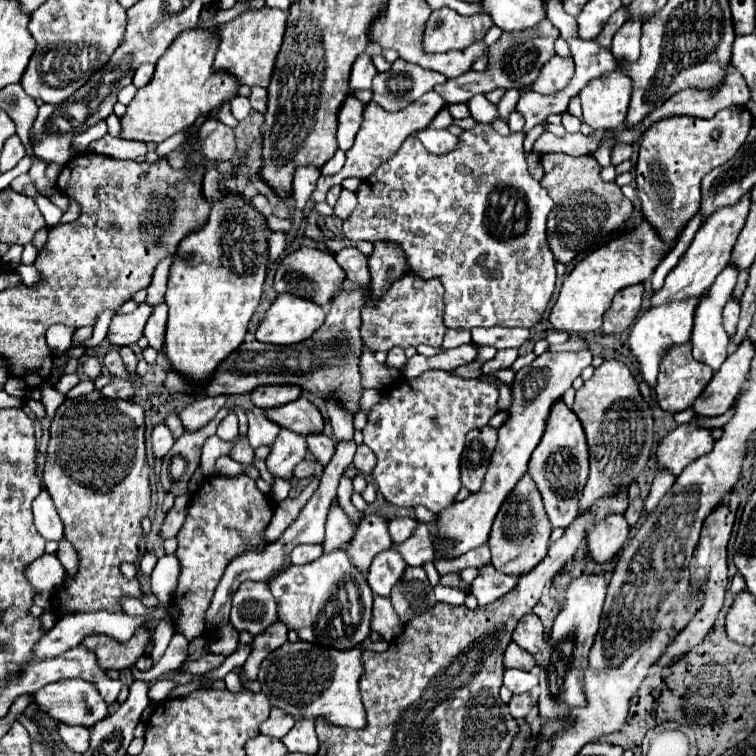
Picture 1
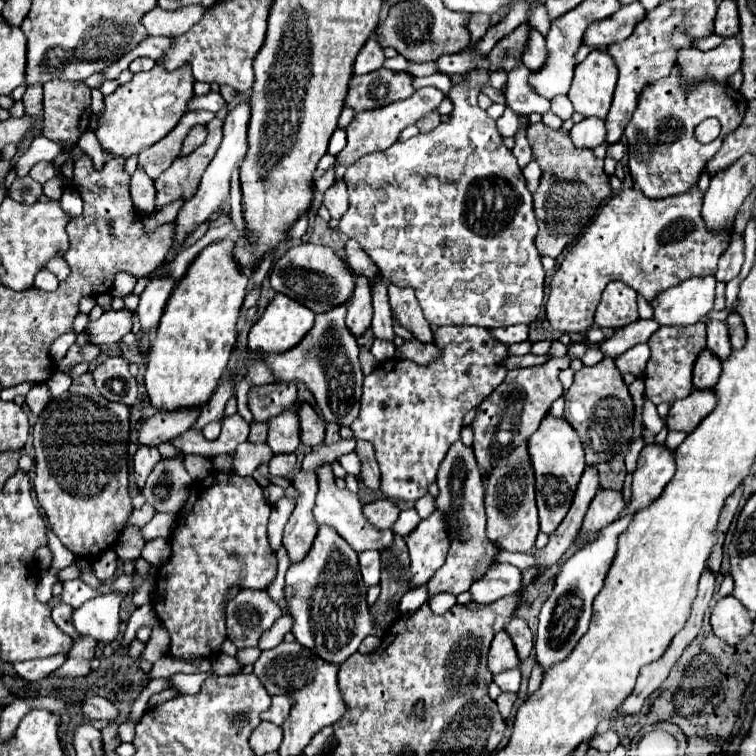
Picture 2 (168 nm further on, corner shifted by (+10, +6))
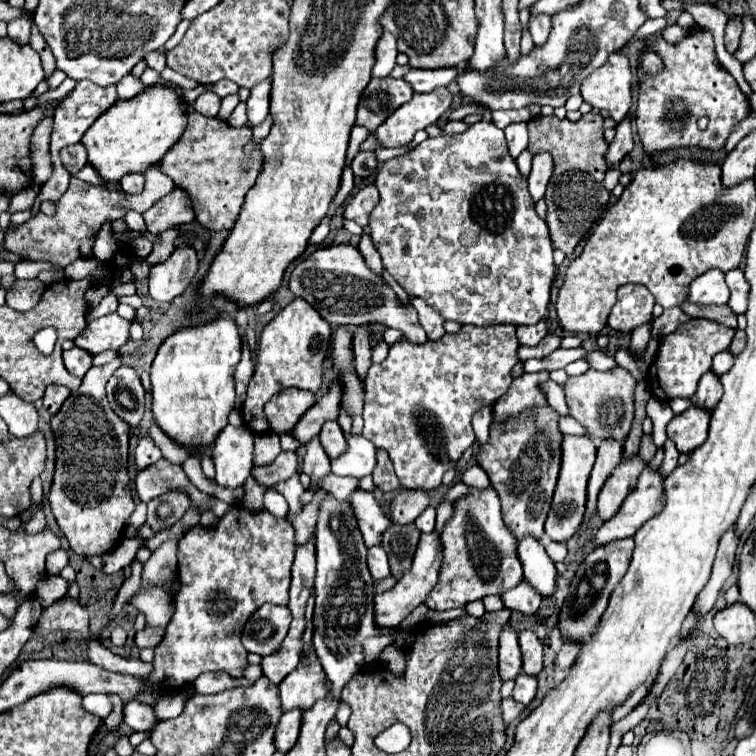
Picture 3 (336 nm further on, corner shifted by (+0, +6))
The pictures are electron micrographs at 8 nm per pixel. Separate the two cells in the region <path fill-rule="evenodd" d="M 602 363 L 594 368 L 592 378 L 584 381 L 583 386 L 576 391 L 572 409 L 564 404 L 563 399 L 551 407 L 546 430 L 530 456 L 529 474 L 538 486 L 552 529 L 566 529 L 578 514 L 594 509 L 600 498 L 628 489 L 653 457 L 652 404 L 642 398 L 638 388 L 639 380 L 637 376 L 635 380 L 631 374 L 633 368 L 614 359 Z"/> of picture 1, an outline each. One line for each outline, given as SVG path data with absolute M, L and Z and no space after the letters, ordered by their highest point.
M614 359L602 363L594 368L592 378L584 381L576 391L572 407L585 433L590 462L588 480L579 500L580 513L594 509L600 498L628 489L646 468L655 450L652 404L642 398L639 380L637 376L635 380L631 374L633 368Z
M563 399L559 400L551 407L546 430L529 460L529 474L533 477L533 481L536 482L536 486L538 486L552 529L566 529L580 514L579 500L588 480L588 471L590 471L588 445L581 421L579 421L579 418L576 418L572 409L564 404Z

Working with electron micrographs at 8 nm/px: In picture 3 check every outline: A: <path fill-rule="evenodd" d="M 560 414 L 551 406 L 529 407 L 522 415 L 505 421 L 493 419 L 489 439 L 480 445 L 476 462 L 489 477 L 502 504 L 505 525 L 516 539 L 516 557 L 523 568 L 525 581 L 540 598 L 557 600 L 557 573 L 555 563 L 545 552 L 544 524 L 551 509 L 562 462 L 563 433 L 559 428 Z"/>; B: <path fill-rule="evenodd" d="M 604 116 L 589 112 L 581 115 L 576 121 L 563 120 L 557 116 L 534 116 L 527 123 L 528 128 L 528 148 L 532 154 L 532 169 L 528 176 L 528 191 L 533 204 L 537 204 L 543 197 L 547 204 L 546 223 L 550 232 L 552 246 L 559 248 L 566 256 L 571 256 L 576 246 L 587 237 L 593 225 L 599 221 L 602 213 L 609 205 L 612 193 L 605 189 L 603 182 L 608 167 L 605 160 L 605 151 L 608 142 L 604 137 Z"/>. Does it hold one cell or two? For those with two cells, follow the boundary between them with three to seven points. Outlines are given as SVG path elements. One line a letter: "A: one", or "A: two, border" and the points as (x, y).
A: two, border (516, 539), (530, 534), (542, 540)
B: two, border (532, 155), (545, 151), (551, 157), (552, 173), (548, 179), (544, 196)

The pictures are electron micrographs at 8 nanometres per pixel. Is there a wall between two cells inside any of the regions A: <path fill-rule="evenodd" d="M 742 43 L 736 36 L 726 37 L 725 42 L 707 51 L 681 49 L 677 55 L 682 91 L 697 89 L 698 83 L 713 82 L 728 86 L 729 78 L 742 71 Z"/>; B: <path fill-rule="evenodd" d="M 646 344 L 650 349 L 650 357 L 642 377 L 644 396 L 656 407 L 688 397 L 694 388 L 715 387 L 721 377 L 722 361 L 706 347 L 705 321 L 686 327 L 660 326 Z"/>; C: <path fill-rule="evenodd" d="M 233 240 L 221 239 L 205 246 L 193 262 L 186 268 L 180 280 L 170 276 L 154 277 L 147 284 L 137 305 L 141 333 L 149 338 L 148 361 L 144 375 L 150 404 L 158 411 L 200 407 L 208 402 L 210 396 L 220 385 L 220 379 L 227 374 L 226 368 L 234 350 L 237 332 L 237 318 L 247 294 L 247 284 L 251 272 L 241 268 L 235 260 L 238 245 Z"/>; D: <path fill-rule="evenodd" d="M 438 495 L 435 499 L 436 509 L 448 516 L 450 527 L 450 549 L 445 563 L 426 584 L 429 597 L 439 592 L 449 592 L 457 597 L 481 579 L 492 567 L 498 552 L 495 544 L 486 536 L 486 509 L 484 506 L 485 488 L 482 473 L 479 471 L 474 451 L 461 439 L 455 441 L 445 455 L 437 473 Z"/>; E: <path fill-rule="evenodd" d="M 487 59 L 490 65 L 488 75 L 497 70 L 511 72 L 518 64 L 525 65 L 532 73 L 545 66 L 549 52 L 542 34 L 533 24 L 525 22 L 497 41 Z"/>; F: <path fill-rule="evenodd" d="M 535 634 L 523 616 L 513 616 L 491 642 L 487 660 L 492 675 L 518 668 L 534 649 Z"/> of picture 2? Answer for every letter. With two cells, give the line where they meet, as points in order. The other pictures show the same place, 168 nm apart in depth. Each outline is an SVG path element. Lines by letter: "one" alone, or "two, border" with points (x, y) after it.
A: one
B: two, border (706, 347), (694, 359), (691, 376), (694, 387)
C: two, border (176, 281), (166, 299), (156, 330), (149, 338)
D: one
E: two, border (533, 25), (528, 33), (527, 45), (522, 52), (522, 63)
F: two, border (504, 631), (508, 634), (520, 660)

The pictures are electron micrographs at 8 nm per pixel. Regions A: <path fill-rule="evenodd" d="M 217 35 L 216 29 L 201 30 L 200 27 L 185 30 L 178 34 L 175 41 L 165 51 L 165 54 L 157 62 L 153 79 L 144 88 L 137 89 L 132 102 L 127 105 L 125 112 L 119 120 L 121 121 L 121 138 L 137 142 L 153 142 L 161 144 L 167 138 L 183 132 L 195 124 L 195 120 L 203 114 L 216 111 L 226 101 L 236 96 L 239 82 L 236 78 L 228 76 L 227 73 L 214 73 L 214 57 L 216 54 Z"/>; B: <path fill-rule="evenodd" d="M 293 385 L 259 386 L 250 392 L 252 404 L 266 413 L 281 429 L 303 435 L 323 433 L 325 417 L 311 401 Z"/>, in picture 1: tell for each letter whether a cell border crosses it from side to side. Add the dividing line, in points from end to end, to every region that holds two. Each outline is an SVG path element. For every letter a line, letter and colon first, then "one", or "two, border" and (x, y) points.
A: one
B: two, border (301, 396), (293, 401), (264, 411)

